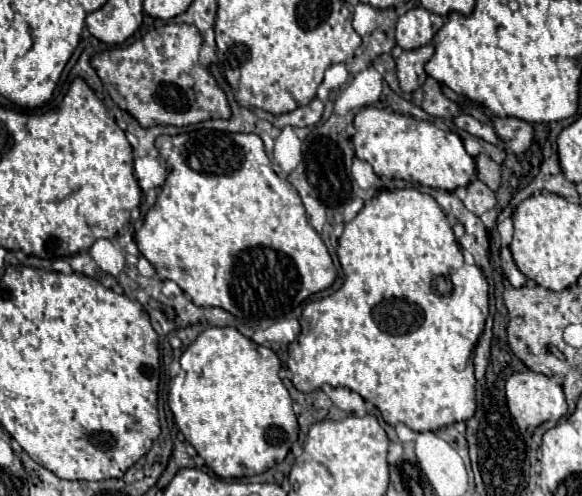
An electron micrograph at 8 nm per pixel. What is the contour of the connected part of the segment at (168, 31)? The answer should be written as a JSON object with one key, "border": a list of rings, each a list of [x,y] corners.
{"border":[[[166,23],[128,47],[114,47],[92,55],[90,65],[96,69],[112,101],[142,127],[186,127],[206,119],[230,119],[232,109],[226,93],[218,87],[208,67],[198,63],[202,43],[202,35],[194,25]]]}

